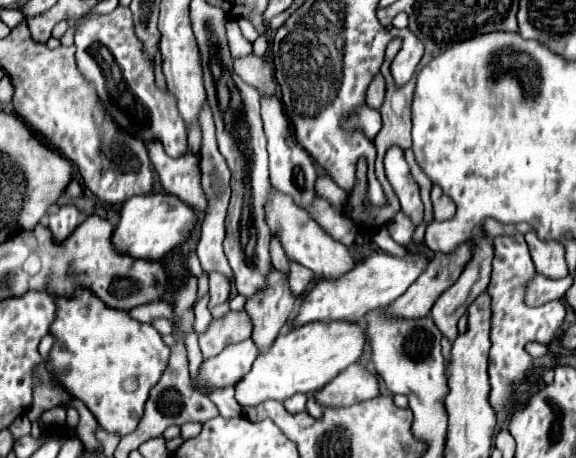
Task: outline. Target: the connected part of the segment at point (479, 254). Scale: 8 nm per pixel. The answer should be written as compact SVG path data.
M480 229L480 231L476 233L476 245L474 245L472 261L464 267L460 279L458 279L448 291L444 291L444 293L438 297L438 301L434 303L434 307L432 307L432 311L430 311L436 327L442 331L444 337L448 337L448 341L454 341L454 339L458 337L456 323L458 323L460 315L466 313L466 309L468 309L468 305L472 303L472 299L478 297L478 293L488 287L488 283L490 283L490 271L492 271L492 257L494 257L492 243L490 243L490 239L484 235L484 231Z

